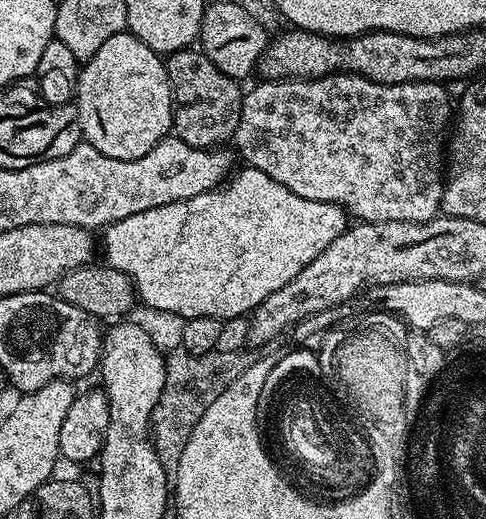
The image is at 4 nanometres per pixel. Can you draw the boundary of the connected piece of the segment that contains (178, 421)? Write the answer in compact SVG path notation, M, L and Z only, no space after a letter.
M176 346L169 354L165 355L166 372L164 391L160 394L160 400L152 410L150 417L151 441L154 443L154 451L164 464L165 480L167 487L174 487L177 473L180 468L181 453L188 442L192 428L195 427L200 417L208 410L210 404L217 399L228 385L248 371L261 356L254 348L246 350L225 350L219 348L202 356L193 356L181 346Z

